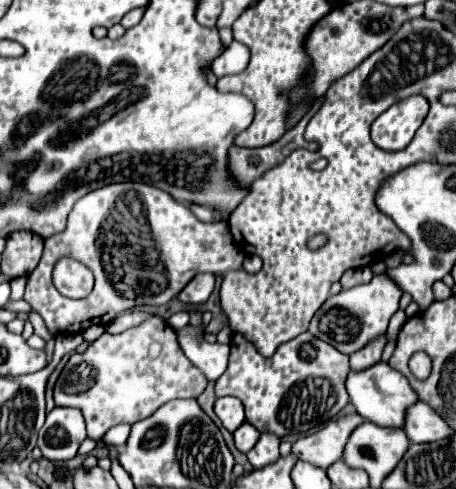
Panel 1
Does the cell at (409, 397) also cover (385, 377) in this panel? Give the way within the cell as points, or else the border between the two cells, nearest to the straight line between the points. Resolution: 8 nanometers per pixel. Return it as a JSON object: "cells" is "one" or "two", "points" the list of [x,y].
{"cells":"one","points":[[398,389]]}

